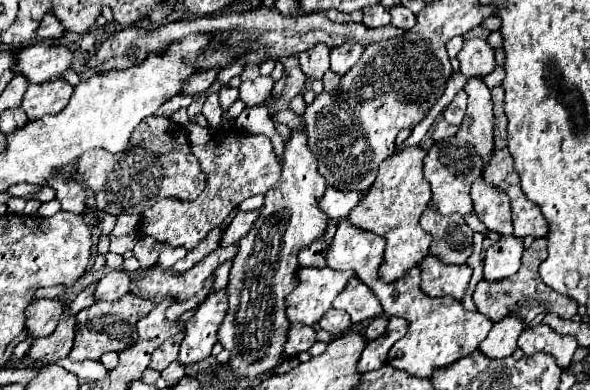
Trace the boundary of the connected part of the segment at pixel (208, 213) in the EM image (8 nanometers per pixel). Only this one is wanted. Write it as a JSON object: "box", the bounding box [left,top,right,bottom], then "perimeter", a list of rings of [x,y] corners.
{"box":[141,128,281,250],"perimeter":[[[235,128],[215,130],[211,142],[207,146],[193,146],[193,152],[197,154],[205,174],[209,176],[201,196],[193,202],[177,202],[175,198],[165,198],[143,212],[141,224],[141,232],[153,236],[157,242],[183,246],[187,250],[195,248],[207,236],[207,232],[219,226],[227,218],[227,214],[245,198],[267,194],[267,190],[277,184],[281,172],[281,164],[277,162],[271,140],[267,136],[245,134]]]}

